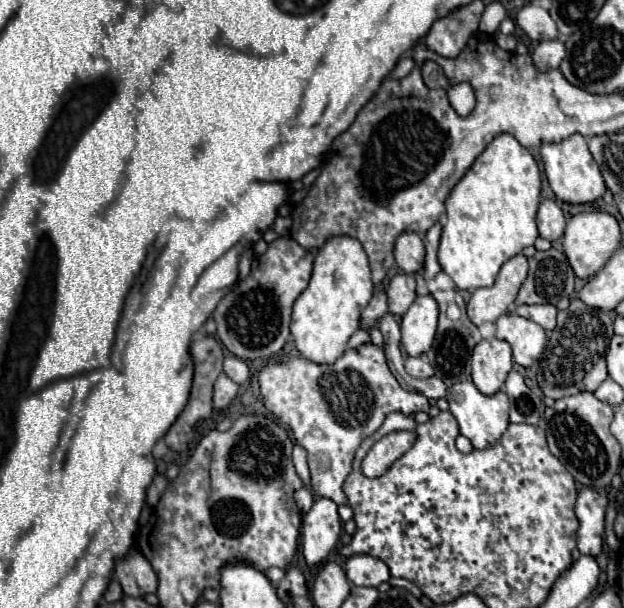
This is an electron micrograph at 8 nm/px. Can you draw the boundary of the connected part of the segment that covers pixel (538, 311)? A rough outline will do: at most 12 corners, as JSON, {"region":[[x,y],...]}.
{"region":[[553,304],[517,306],[515,312],[541,324],[555,328],[557,308]]}

